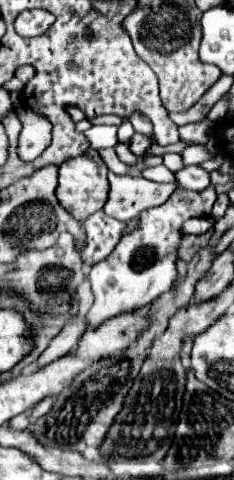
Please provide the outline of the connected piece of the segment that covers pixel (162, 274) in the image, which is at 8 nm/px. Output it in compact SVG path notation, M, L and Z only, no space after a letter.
M208 185L204 191L188 191L178 187L170 199L158 207L146 209L140 213L140 229L128 233L120 239L116 249L96 265L90 267L88 281L94 293L94 305L86 313L86 321L90 327L120 315L124 311L142 309L160 297L164 291L172 287L178 277L178 249L182 243L182 225L192 217L206 217L212 213L212 205L216 201L214 185Z

